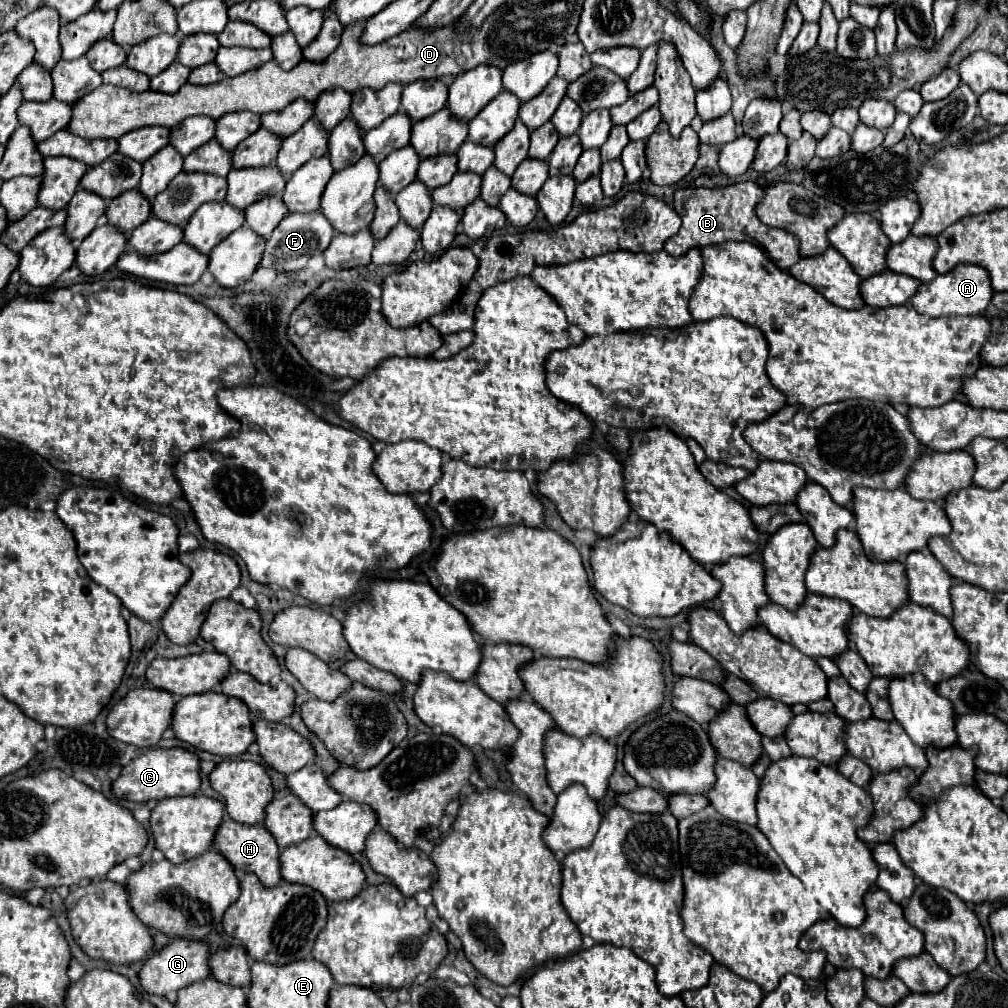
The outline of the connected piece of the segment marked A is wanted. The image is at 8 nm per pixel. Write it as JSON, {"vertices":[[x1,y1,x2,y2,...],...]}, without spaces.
{"vertices":[[958,264,954,270,936,276,934,280,930,280,930,284,920,284,914,298,910,298,910,306,924,316,976,316,982,314,988,304,990,304,990,296,994,294,992,284,990,284,990,276,984,268,980,266,972,266,972,264]]}

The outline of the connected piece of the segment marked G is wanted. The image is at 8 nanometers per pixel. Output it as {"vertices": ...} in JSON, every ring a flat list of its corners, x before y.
{"vertices":[[176,938,170,944,162,946,154,956,150,956,142,964,142,968,138,972,140,986,148,994,158,994,158,996,164,996,168,992,178,992,180,988,186,988,186,986,210,976,210,968,206,968,206,956,210,956,208,944,198,942,198,940]]}

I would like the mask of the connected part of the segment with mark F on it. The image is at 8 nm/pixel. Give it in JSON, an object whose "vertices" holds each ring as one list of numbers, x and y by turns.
{"vertices":[[316,210,310,214,288,214,278,228,272,232,270,240,266,242,266,252,262,258,262,266,272,266,278,272,296,272,306,266,306,262,328,248,330,240,334,238,334,228,326,220,326,216]]}

